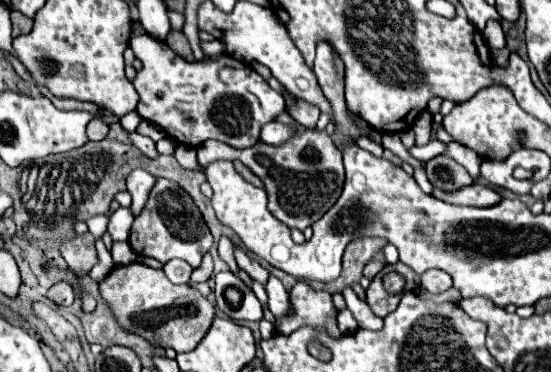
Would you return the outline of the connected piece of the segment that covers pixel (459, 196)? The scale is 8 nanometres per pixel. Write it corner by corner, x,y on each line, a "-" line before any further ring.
484,183
462,187
460,191
454,191
454,193
444,193
440,189
434,189
434,197
442,199
446,203
470,205
470,207
488,207
488,205
496,205
496,203
502,201
500,193
496,193
494,189
490,189

